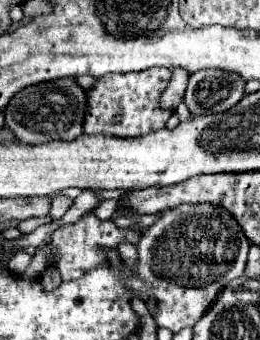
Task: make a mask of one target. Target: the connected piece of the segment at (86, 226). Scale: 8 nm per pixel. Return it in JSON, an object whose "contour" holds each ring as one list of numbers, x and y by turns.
{"contour":[[85,215,81,217,77,223,73,225,63,225,59,229,53,231,51,235,51,243,57,247,59,255,53,259,53,267,59,269,61,279,73,279,73,277,83,277,87,273,87,269,105,263,107,257,99,247,111,247,117,251,117,243,119,241,131,241,133,245,137,245,137,237,141,233,139,231,131,231,131,229,119,229,113,221,99,221,93,215]]}

